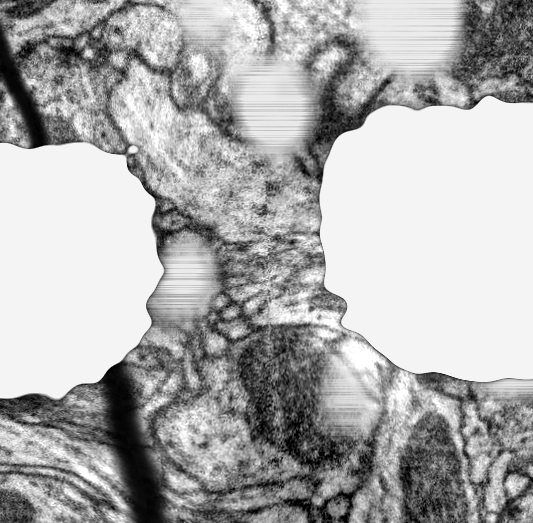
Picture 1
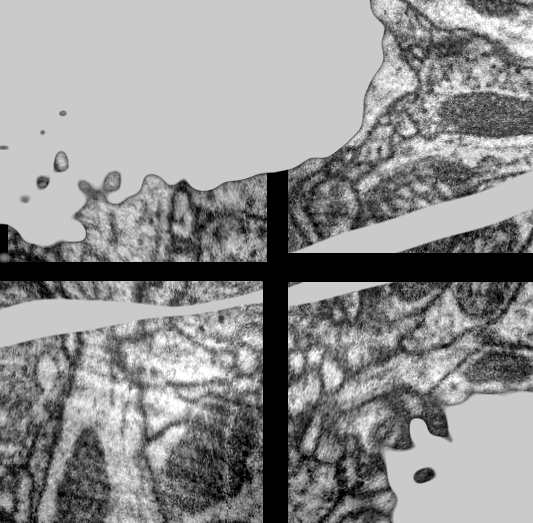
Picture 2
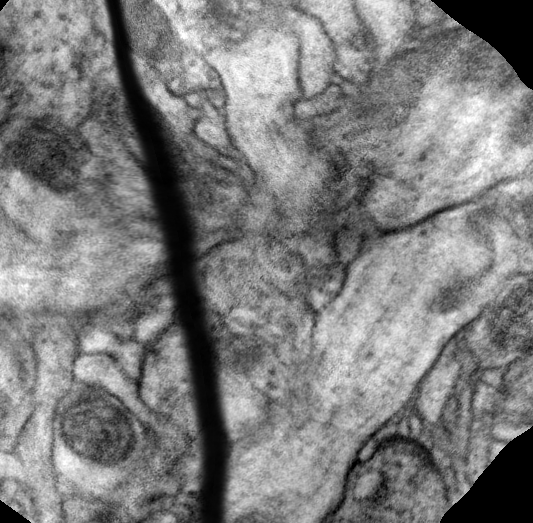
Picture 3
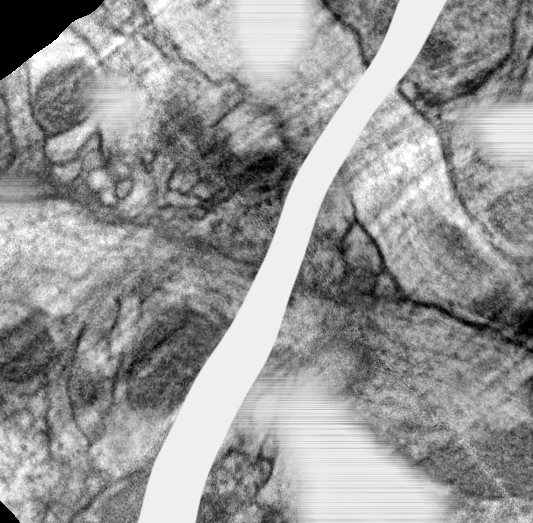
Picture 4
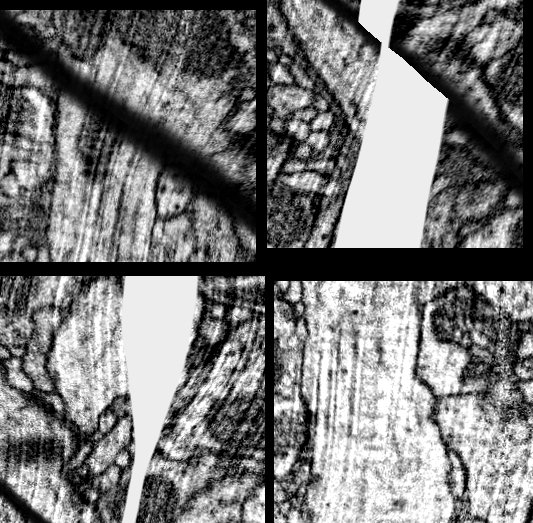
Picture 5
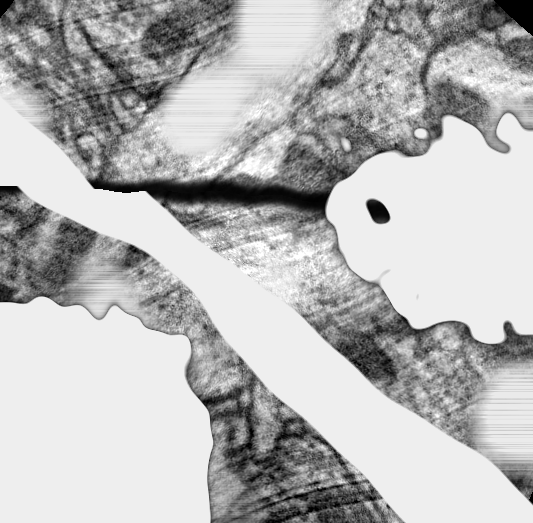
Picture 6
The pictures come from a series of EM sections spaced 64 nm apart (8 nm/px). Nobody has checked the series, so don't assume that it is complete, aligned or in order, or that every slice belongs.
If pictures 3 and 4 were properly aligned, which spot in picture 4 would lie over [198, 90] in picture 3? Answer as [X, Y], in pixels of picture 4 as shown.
[252, 457]

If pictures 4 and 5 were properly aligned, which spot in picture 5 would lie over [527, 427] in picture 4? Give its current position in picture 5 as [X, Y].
[118, 24]

